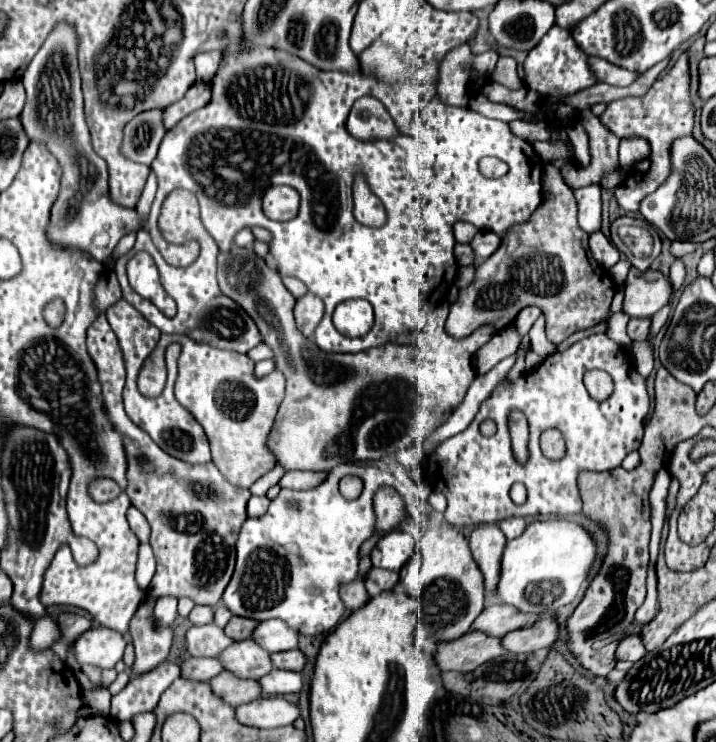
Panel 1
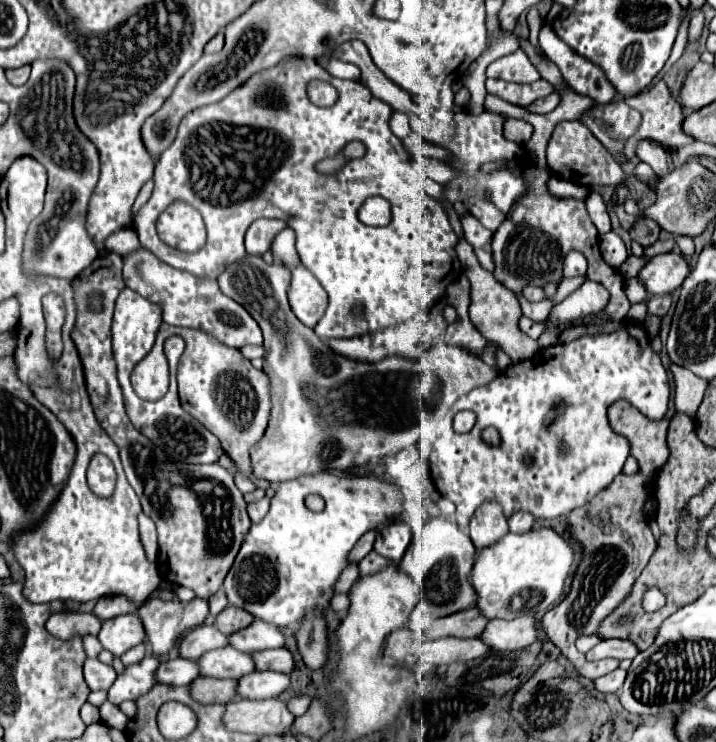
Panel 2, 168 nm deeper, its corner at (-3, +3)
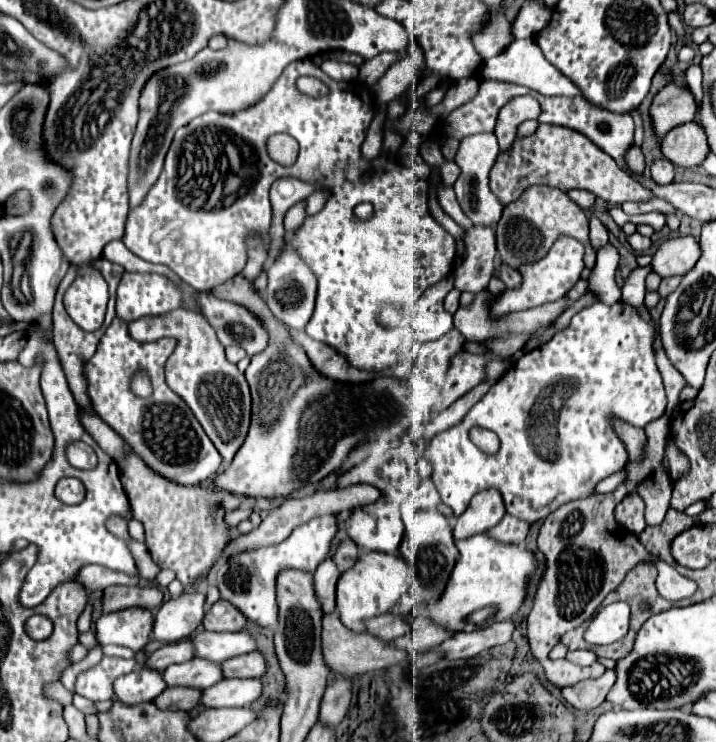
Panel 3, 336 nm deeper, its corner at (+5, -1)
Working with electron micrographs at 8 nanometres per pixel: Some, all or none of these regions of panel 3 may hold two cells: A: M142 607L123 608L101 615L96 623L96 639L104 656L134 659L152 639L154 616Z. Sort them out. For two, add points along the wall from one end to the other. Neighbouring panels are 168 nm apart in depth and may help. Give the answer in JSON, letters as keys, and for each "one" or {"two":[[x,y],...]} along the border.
{"A":{"two":[[102,647],[106,644],[122,645],[129,648],[135,655]]}}

